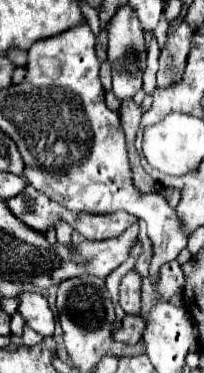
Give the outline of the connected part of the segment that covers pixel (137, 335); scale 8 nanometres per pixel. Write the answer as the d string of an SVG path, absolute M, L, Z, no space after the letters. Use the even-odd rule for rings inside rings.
M126 314L122 318L122 326L112 334L112 338L116 342L124 342L124 344L132 346L132 344L136 344L142 338L142 330L144 328L146 328L146 324L144 324L142 316L130 316L130 314Z

